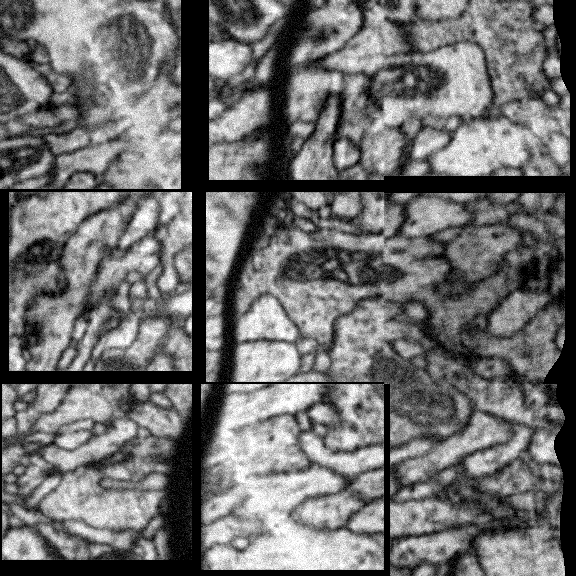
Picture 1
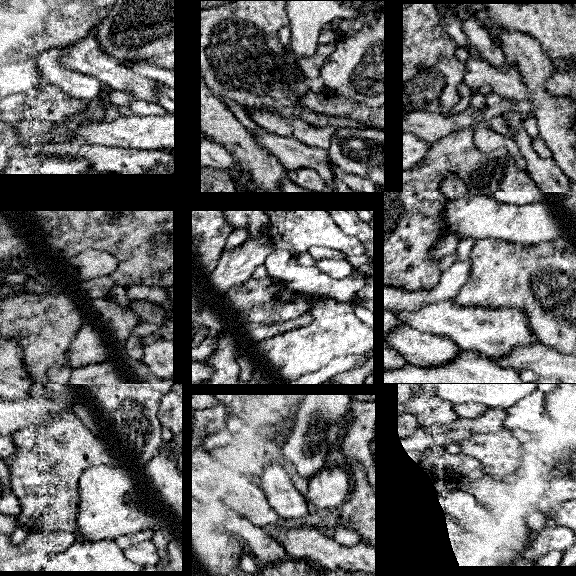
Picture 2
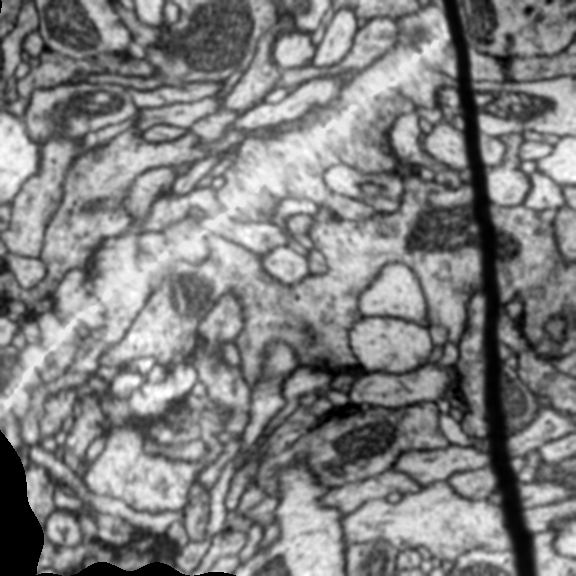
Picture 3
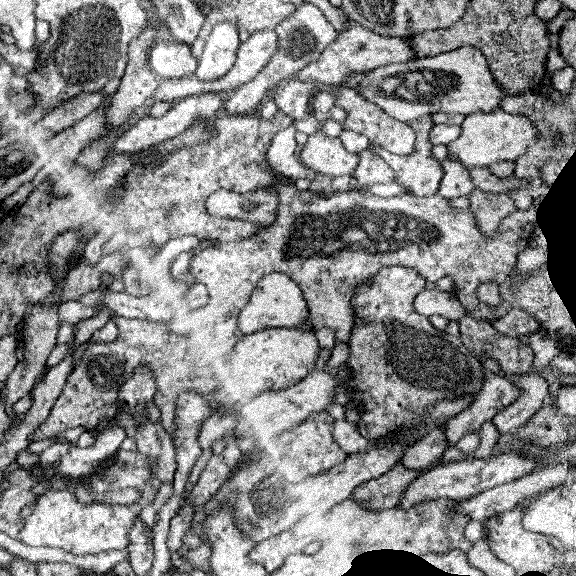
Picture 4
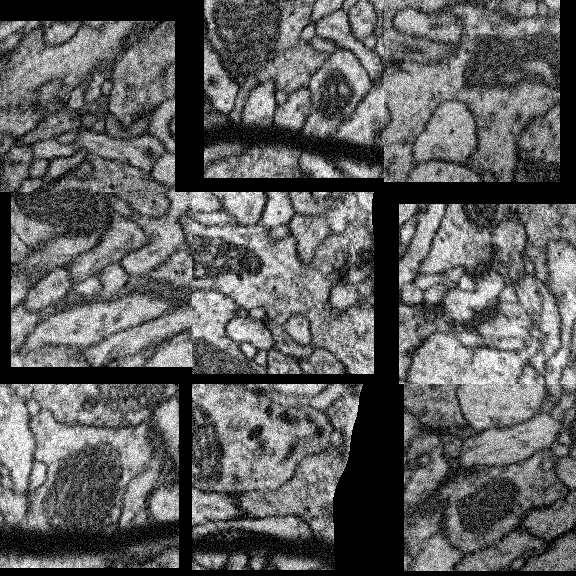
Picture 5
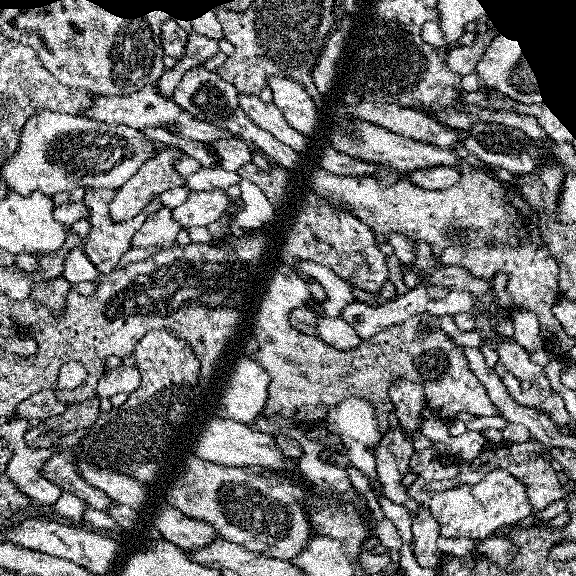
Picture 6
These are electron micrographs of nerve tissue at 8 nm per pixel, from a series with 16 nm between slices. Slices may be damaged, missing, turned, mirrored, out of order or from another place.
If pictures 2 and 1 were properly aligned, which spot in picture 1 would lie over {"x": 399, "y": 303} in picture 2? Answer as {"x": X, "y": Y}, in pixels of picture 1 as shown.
{"x": 358, "y": 464}

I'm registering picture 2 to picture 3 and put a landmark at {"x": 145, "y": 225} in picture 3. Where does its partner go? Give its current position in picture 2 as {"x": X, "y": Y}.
{"x": 531, "y": 94}

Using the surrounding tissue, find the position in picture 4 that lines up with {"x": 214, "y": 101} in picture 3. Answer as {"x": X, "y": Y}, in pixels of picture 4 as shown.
{"x": 94, "y": 119}

